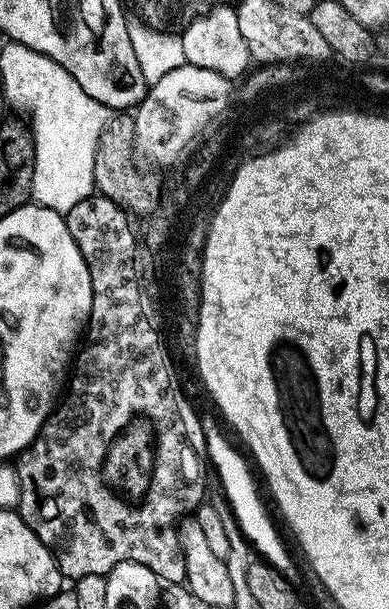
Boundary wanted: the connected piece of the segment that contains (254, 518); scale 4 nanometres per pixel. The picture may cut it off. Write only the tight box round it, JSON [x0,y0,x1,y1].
[203,428,295,578]

